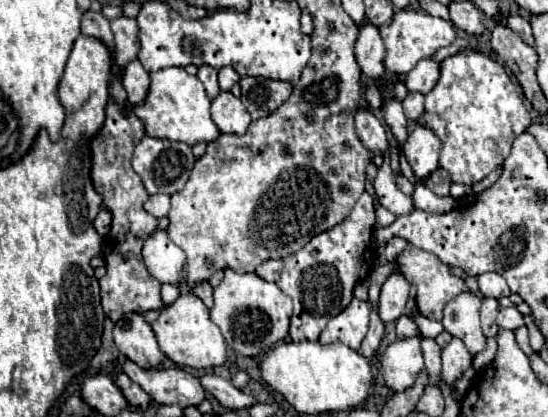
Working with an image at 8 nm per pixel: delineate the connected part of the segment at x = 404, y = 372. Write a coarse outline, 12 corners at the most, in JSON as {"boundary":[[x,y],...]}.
{"boundary":[[420,338],[392,342],[380,360],[386,386],[402,392],[424,368]]}

